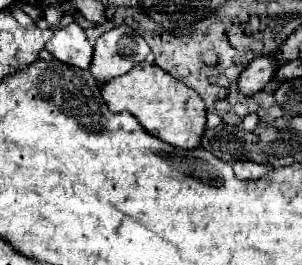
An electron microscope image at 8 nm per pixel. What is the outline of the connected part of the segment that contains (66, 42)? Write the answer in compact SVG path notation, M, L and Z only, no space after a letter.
M72 22L66 28L56 30L52 40L48 42L46 50L56 60L76 66L76 68L82 68L82 70L88 70L92 54L94 54L92 42L86 38L84 28L78 22Z

